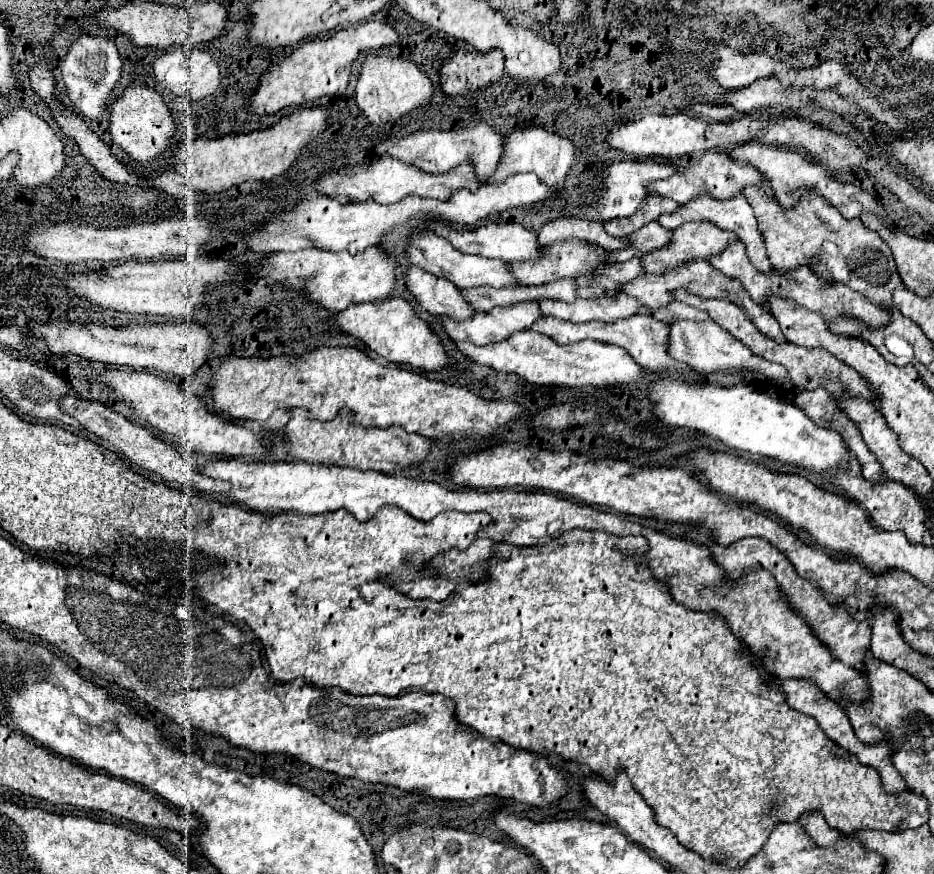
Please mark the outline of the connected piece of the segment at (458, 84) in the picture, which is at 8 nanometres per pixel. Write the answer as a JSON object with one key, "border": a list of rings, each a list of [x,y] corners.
{"border":[[[472,51],[472,53],[454,53],[440,69],[440,87],[442,91],[456,99],[468,97],[470,93],[480,91],[482,87],[490,87],[498,83],[504,75],[504,55],[500,51],[492,51],[488,55]]]}

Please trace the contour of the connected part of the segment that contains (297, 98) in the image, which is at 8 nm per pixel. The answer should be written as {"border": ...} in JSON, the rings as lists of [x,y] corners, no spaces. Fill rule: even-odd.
{"border":[[[366,21],[356,29],[342,29],[328,39],[314,39],[300,45],[290,57],[286,57],[280,65],[272,67],[262,79],[256,93],[248,99],[252,111],[260,115],[272,115],[286,107],[298,107],[312,103],[320,97],[340,97],[346,93],[350,77],[352,77],[352,63],[356,61],[358,53],[394,47],[400,45],[400,35],[394,27],[380,23],[380,21]]]}

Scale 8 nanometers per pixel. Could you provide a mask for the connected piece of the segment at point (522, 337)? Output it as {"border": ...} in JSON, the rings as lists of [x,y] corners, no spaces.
{"border":[[[518,331],[516,335],[512,335],[500,343],[494,343],[494,345],[486,345],[486,347],[476,347],[472,343],[456,343],[456,345],[464,355],[478,361],[480,365],[488,365],[488,367],[494,367],[496,371],[504,371],[504,373],[516,373],[534,385],[570,385],[570,387],[632,385],[632,383],[642,381],[642,373],[646,373],[622,347],[612,347],[608,343],[596,343],[596,341],[576,341],[576,343],[568,343],[568,345],[558,345],[558,343],[554,343],[554,339],[550,339],[542,333],[536,333],[536,331],[522,331],[522,333]]]}

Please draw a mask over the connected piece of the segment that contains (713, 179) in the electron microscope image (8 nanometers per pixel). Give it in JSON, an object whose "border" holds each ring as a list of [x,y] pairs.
{"border":[[[710,151],[704,157],[700,157],[698,161],[692,161],[690,167],[682,169],[680,173],[672,175],[670,179],[664,181],[656,181],[650,183],[648,189],[652,193],[658,193],[660,197],[668,197],[680,205],[688,203],[690,199],[694,199],[700,191],[708,191],[708,195],[716,197],[716,199],[728,199],[728,197],[736,197],[744,193],[744,185],[754,185],[754,187],[764,187],[764,191],[768,191],[768,195],[774,197],[774,191],[770,187],[770,183],[760,175],[760,171],[752,165],[740,165],[736,159],[732,159],[728,153],[720,153],[720,151]]]}

